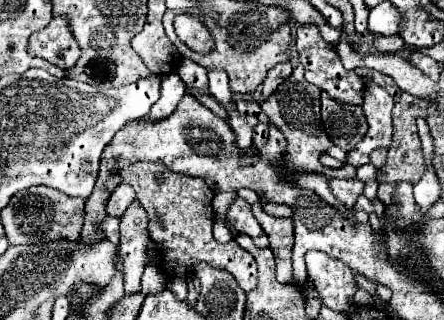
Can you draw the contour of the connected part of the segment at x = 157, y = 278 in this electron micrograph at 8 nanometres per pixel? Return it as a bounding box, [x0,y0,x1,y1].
[141,265,165,295]

